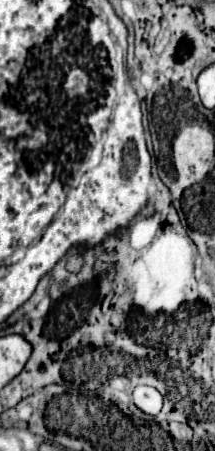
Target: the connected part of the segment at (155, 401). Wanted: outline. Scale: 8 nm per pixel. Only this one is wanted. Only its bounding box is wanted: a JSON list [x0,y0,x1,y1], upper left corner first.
[133,385,163,415]

